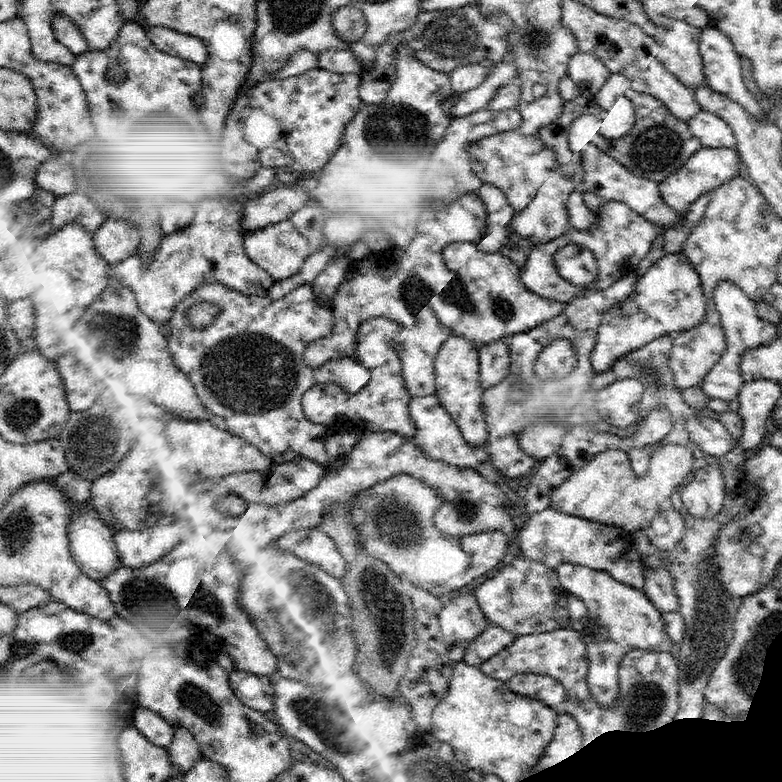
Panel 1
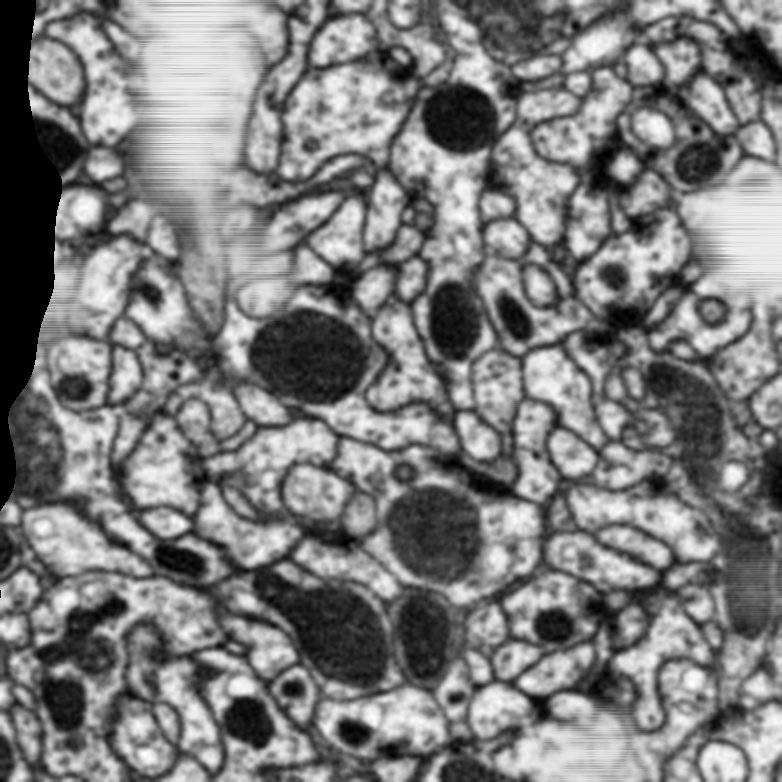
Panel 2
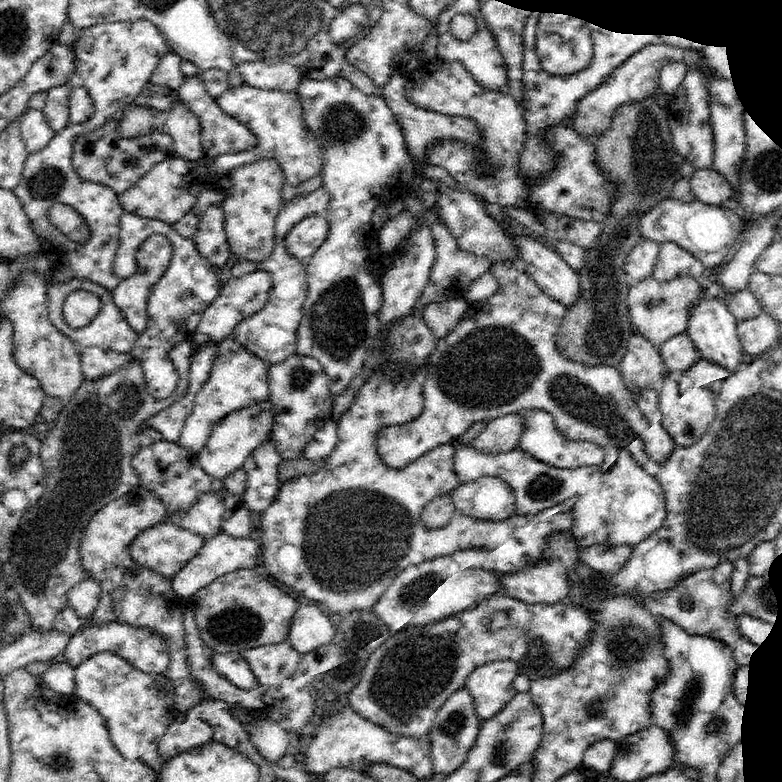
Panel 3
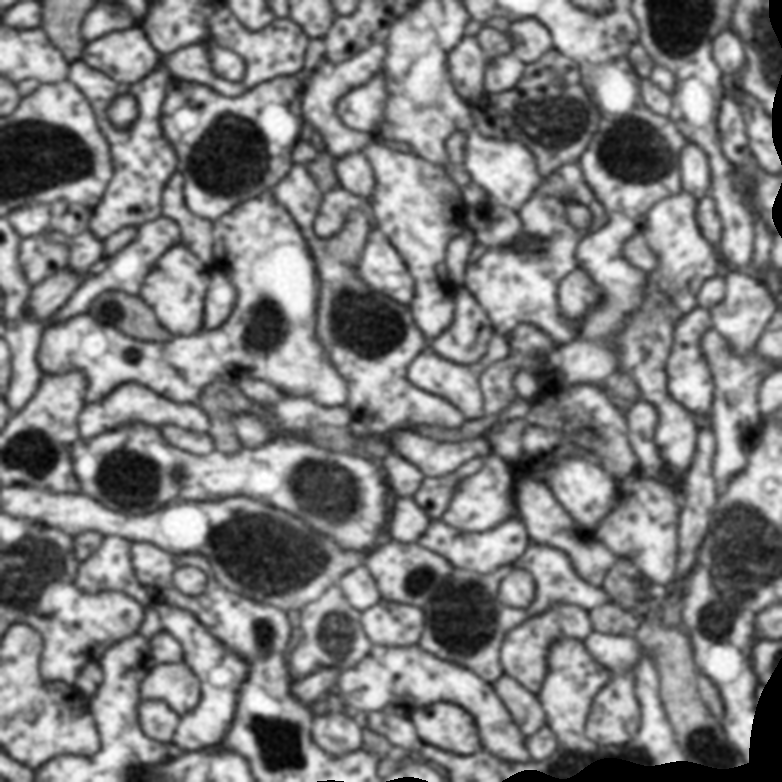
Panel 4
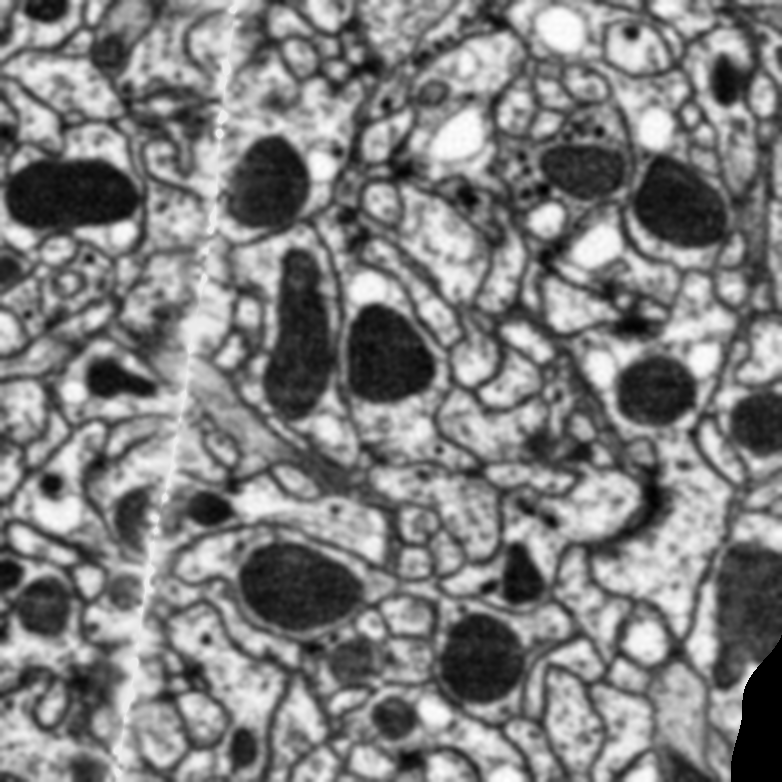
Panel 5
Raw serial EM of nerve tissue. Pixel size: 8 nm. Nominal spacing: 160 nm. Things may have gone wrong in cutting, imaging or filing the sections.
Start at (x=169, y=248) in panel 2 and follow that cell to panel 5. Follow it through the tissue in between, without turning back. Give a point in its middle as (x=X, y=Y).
(x=56, y=251)

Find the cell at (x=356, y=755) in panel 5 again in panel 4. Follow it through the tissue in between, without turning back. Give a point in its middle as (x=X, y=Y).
(x=400, y=731)

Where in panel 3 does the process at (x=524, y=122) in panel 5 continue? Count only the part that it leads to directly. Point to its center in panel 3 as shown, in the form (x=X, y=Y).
(x=274, y=117)

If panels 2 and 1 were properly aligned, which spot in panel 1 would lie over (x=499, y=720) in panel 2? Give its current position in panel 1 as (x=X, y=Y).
(x=464, y=709)

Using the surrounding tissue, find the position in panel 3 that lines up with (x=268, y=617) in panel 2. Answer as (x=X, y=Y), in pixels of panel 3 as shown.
(x=492, y=644)

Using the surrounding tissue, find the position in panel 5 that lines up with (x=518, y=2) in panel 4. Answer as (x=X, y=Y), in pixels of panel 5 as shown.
(x=568, y=50)

